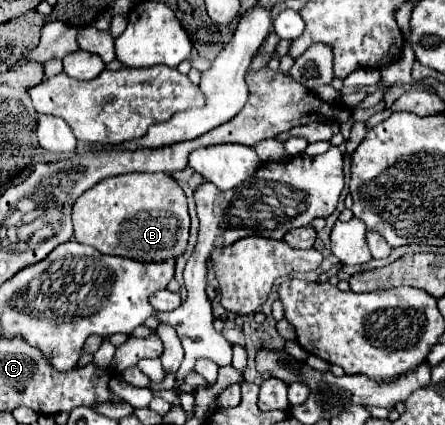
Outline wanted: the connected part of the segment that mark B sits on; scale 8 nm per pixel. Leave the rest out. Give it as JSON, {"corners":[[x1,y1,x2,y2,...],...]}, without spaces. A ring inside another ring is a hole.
{"corners":[[129,173,99,181,73,205,73,237,101,253,135,261,177,259,189,239,187,199,177,181,167,173]]}

